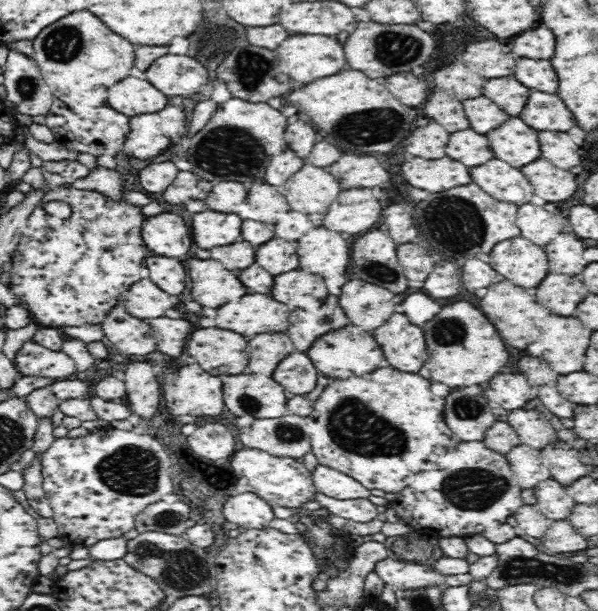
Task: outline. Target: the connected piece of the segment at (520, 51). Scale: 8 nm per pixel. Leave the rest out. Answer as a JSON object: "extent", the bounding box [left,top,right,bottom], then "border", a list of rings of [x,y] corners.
{"extent":[513,27,555,59],"border":[[[533,27],[533,31],[517,34],[513,41],[513,53],[529,59],[551,59],[555,41],[555,34],[548,27]]]}

